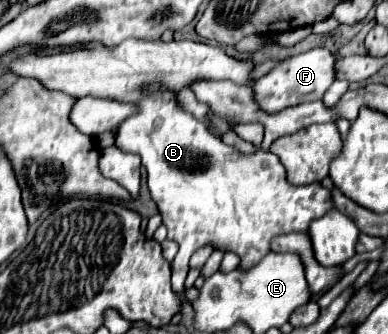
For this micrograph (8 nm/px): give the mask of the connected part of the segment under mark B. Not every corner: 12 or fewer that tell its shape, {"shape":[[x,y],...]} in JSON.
{"shape":[[145,85],[113,133],[141,157],[185,289],[205,243],[249,269],[334,207]]}

